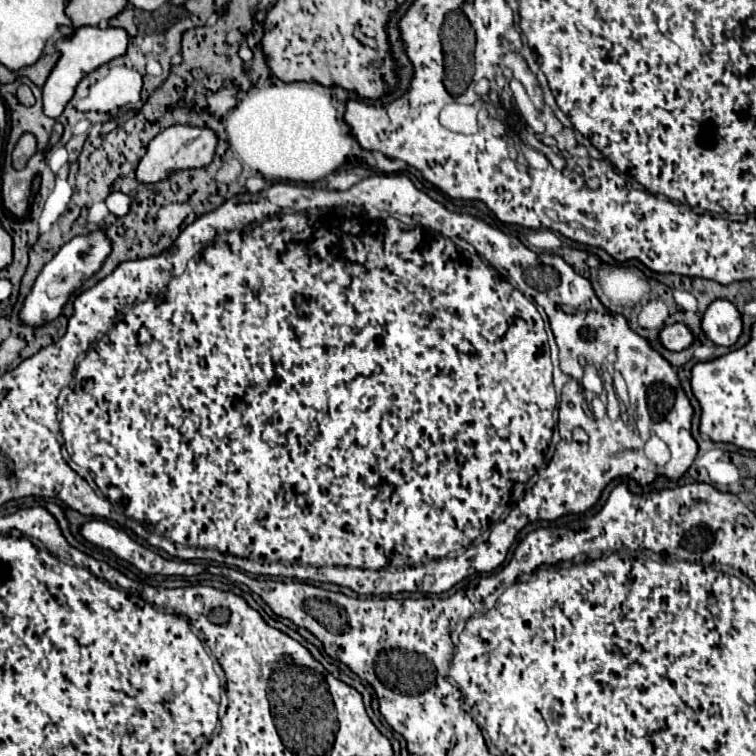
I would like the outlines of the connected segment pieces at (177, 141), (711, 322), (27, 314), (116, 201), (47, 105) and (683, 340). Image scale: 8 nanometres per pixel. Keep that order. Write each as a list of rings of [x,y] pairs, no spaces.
[[[173,124],[173,126],[165,128],[159,136],[155,136],[155,140],[151,140],[147,154],[143,156],[143,160],[139,162],[139,168],[137,168],[139,182],[149,184],[149,182],[165,180],[173,170],[203,168],[213,160],[215,148],[217,148],[215,130],[211,130],[207,126],[199,128],[199,126],[189,126],[189,124]]]
[[[715,300],[703,314],[701,328],[715,344],[733,346],[743,332],[741,312],[729,300]]]
[[[93,230],[81,236],[75,236],[73,240],[69,240],[55,256],[51,262],[47,262],[41,270],[41,274],[35,280],[35,286],[31,290],[31,294],[25,298],[23,302],[23,310],[21,310],[21,322],[29,324],[29,326],[41,326],[45,322],[55,320],[65,302],[69,300],[69,296],[81,288],[83,280],[89,280],[105,262],[105,258],[111,254],[111,240],[107,238],[105,230]]]
[[[113,192],[111,196],[107,196],[105,204],[109,208],[109,212],[113,212],[115,216],[125,216],[129,212],[129,206],[131,206],[131,196],[123,194],[123,192]]]
[[[83,26],[77,32],[73,32],[73,36],[57,40],[55,46],[61,52],[61,58],[43,86],[43,110],[47,112],[47,116],[59,118],[67,102],[73,98],[81,78],[85,78],[99,66],[111,62],[113,58],[123,56],[127,52],[127,44],[129,44],[129,34],[123,28],[99,28],[99,26]]]
[[[679,322],[679,324],[665,326],[665,328],[661,330],[661,334],[659,334],[659,340],[661,340],[661,344],[663,344],[667,350],[679,352],[679,350],[689,348],[689,346],[693,344],[695,336],[693,336],[693,332],[691,332],[685,324]]]

